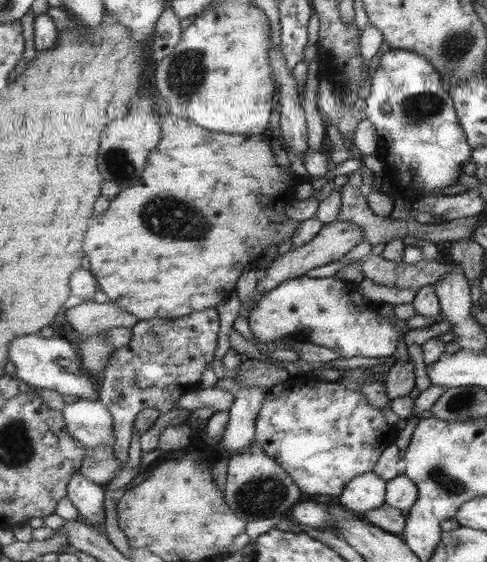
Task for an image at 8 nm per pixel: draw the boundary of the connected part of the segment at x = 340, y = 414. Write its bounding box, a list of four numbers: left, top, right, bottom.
[255,373,396,496]

